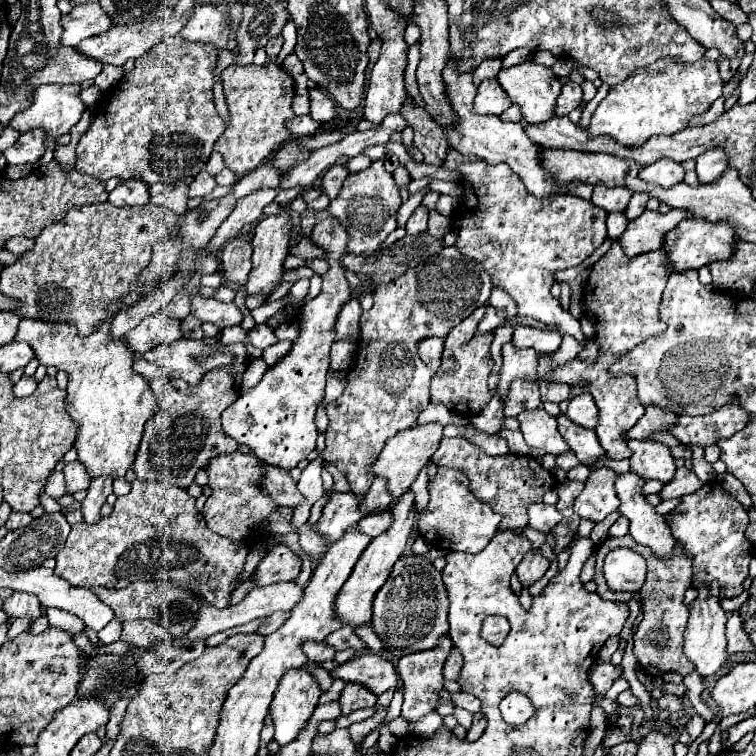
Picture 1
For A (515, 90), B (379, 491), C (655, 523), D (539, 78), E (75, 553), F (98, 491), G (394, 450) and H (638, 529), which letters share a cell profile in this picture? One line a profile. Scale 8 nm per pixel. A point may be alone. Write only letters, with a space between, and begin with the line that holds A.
A D
B
C H
E
F
G

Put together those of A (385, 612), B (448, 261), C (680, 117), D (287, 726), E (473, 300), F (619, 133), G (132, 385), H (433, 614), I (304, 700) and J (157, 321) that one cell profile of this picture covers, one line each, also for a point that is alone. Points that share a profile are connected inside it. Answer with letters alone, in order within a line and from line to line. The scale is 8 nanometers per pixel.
A H
B E
C F
D I
G
J

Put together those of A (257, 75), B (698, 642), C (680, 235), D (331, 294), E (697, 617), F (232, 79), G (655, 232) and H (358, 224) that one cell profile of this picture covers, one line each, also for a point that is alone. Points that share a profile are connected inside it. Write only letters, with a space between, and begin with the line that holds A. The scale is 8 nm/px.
A F
B E
C
D
G
H

